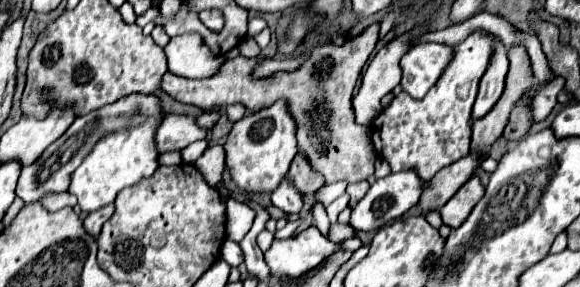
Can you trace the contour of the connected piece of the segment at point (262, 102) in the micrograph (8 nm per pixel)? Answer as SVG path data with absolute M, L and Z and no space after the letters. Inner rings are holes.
M371 24L361 34L347 38L343 44L321 42L315 46L299 46L293 56L303 58L303 64L293 72L275 72L267 78L253 78L253 70L263 58L237 56L227 60L219 74L205 80L191 80L167 72L161 82L161 90L177 98L179 102L195 104L199 108L223 108L229 104L245 104L249 112L259 112L271 106L275 100L285 100L291 116L297 124L297 146L299 154L307 158L311 168L329 182L345 180L349 184L367 180L375 170L375 148L371 146L371 128L359 126L351 110L351 98L359 74L371 56L379 40L379 24ZM357 168L357 172L355 172Z

